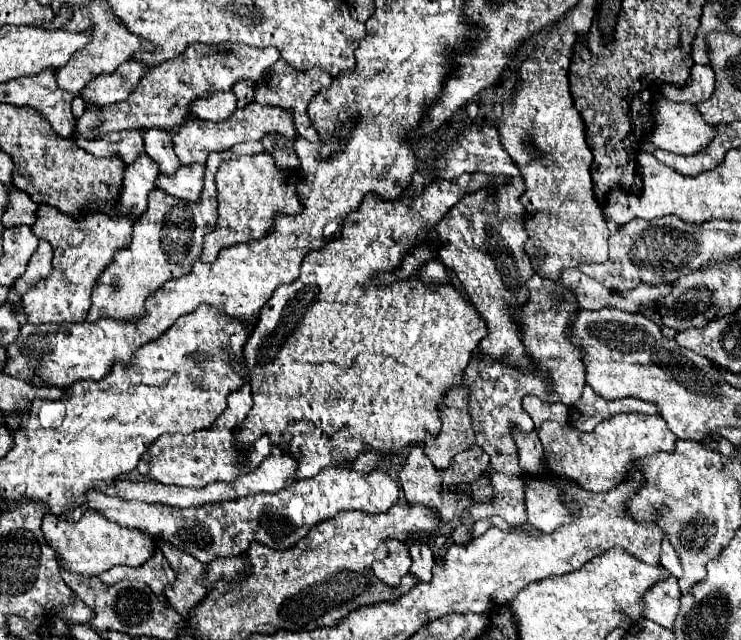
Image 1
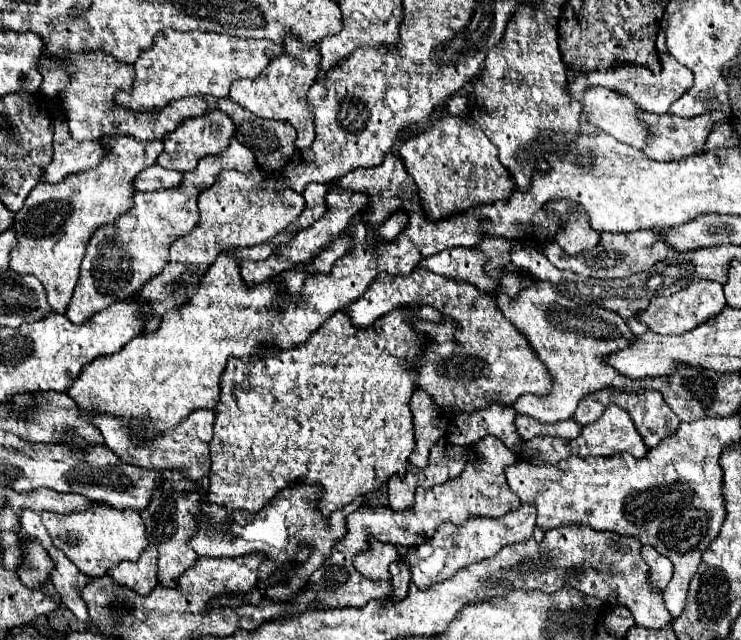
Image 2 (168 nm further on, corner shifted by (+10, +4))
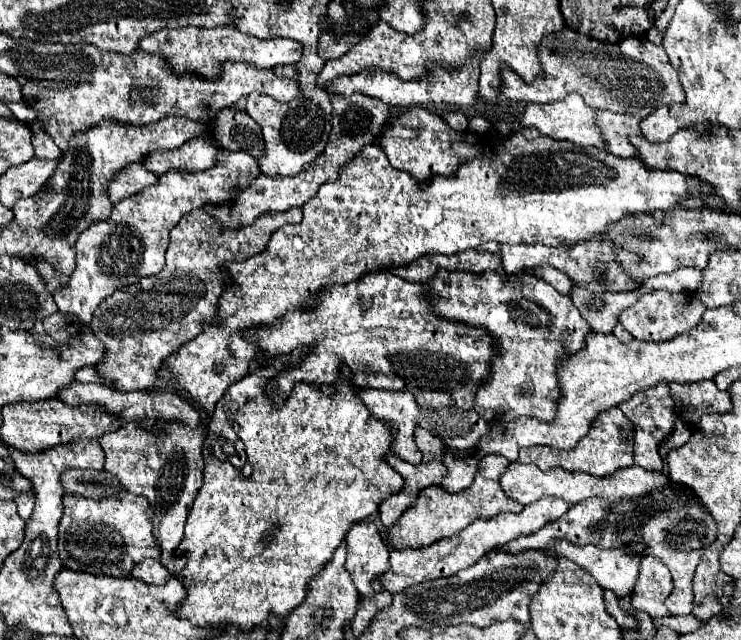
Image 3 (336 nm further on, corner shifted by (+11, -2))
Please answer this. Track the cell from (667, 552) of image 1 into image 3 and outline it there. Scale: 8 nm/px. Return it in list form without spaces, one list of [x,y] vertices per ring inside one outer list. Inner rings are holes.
[[[649,555],[643,557],[639,565],[637,583],[631,593],[633,607],[637,611],[649,613],[651,617],[665,617],[669,615],[665,607],[665,599],[669,597],[671,589],[673,583],[671,583],[669,569],[659,559],[653,559]]]

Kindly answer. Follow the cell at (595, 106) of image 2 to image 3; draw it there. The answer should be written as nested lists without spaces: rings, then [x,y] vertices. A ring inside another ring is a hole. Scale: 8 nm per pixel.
[[[569,93],[563,101],[557,101],[557,103],[547,103],[547,105],[529,103],[529,105],[525,105],[521,125],[535,127],[543,135],[549,135],[553,139],[573,141],[575,145],[593,145],[599,149],[607,149],[605,141],[601,139],[601,129],[597,127],[597,121],[595,121],[595,109],[589,109],[585,105],[585,101],[581,99],[581,95],[577,95],[577,93]]]

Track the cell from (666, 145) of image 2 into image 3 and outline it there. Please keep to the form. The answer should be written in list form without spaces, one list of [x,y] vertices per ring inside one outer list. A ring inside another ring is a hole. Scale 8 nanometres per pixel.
[[[597,111],[597,123],[603,129],[607,151],[621,157],[637,157],[629,135],[641,135],[641,119],[631,115],[617,115],[611,111]]]

